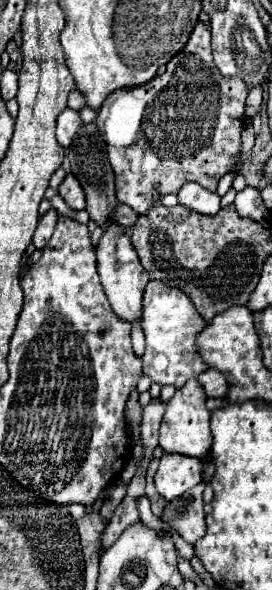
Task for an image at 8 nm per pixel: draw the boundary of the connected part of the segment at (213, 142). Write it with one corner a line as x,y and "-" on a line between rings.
197,22
185,48
167,62
167,70
147,84
119,88
111,92
99,108
97,126
107,144
107,156
115,172
115,196
131,206
137,214
145,214
153,202
165,194
177,194
185,182
199,182
207,190
215,190
223,174
233,168
233,156
241,148
241,130
245,114
247,86
239,78
225,78
217,70
211,54
211,32
207,24

